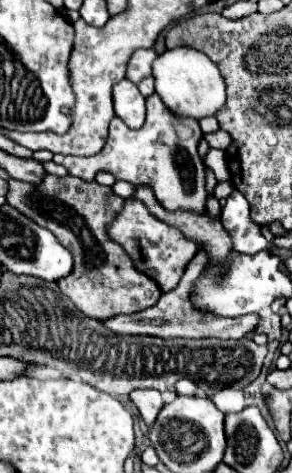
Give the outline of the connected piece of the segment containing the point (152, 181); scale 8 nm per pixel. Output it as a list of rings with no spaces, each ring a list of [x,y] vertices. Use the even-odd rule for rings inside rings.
[[[157,94],[147,98],[147,120],[143,128],[131,130],[119,118],[111,120],[109,138],[105,148],[91,158],[69,158],[55,154],[53,162],[69,170],[71,176],[85,182],[93,182],[99,172],[109,172],[117,180],[127,180],[135,186],[149,186],[165,210],[187,210],[187,212],[205,212],[207,192],[205,192],[205,168],[197,154],[197,146],[203,132],[199,122],[193,118],[181,118],[173,114]],[[183,144],[183,158],[181,158]]]

